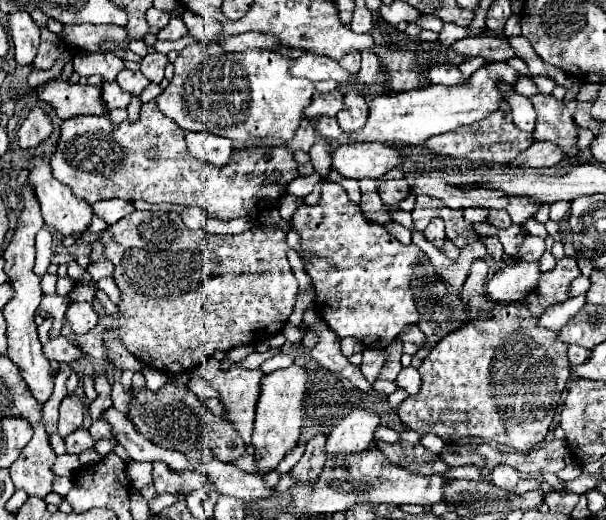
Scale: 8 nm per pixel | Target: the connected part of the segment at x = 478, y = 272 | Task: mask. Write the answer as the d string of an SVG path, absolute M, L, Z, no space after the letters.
M564 257L552 271L540 275L536 289L522 301L498 303L486 295L486 261L476 259L462 287L462 303L466 309L474 309L478 317L474 321L466 321L466 325L458 327L454 333L448 333L430 349L428 357L418 367L422 377L420 391L416 395L408 395L408 399L398 405L400 421L420 435L434 433L444 441L460 437L482 437L486 441L508 445L516 451L530 451L534 445L544 441L560 403L560 395L570 379L570 363L566 359L566 345L556 339L556 331L538 327L538 315L546 305L568 299L568 287L576 277L580 277L576 259Z

